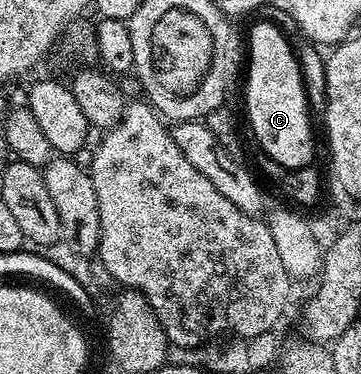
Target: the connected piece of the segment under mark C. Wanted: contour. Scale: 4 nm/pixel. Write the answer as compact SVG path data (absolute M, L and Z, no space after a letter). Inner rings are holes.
M262 19L256 20L257 23L251 29L251 58L246 58L245 69L247 65L247 121L251 124L251 129L255 132L255 137L259 140L259 145L264 149L266 156L270 160L275 161L281 167L286 169L300 169L306 165L312 164L316 159L315 157L315 137L311 134L311 120L313 120L312 114L309 112L309 106L307 103L307 96L303 90L303 80L301 79L301 71L299 70L299 64L297 59L293 55L293 51L289 47L289 43L285 39L285 35L281 35L281 31L272 25L270 21L265 21Z

